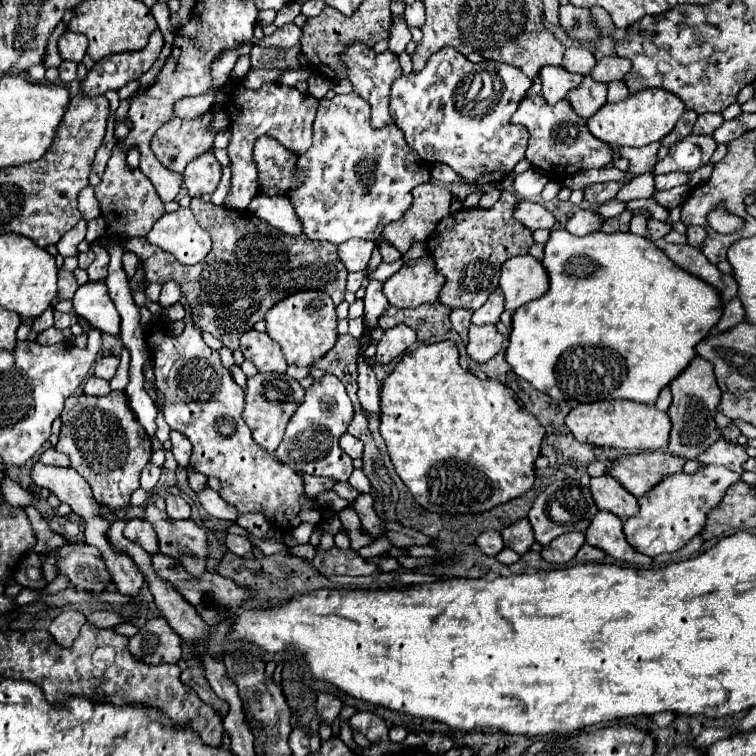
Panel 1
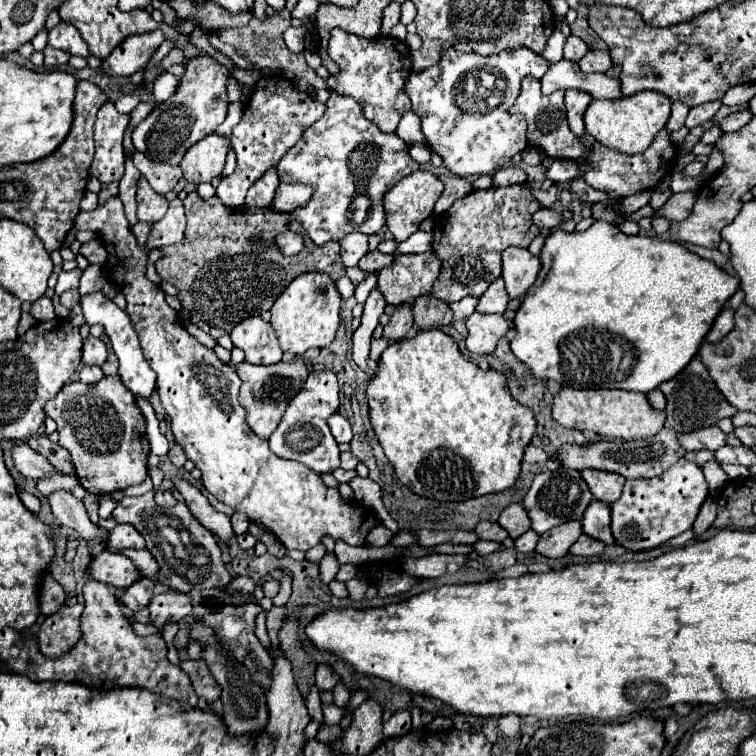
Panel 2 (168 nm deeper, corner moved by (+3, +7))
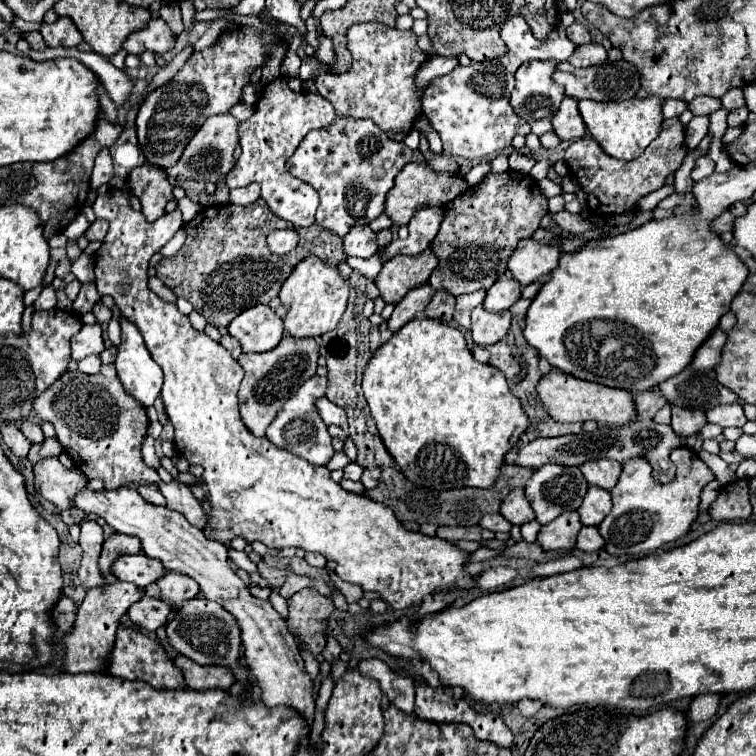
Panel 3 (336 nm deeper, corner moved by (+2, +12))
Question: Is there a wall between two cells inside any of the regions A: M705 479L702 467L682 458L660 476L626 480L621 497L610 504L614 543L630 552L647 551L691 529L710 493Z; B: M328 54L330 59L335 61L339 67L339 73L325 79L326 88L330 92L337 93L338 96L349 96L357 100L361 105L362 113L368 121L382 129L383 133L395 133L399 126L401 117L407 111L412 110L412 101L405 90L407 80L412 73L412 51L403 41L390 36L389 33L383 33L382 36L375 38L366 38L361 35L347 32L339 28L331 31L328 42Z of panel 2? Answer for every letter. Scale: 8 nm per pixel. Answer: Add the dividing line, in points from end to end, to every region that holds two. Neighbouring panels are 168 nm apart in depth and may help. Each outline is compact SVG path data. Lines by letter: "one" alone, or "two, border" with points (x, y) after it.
A: one
B: one

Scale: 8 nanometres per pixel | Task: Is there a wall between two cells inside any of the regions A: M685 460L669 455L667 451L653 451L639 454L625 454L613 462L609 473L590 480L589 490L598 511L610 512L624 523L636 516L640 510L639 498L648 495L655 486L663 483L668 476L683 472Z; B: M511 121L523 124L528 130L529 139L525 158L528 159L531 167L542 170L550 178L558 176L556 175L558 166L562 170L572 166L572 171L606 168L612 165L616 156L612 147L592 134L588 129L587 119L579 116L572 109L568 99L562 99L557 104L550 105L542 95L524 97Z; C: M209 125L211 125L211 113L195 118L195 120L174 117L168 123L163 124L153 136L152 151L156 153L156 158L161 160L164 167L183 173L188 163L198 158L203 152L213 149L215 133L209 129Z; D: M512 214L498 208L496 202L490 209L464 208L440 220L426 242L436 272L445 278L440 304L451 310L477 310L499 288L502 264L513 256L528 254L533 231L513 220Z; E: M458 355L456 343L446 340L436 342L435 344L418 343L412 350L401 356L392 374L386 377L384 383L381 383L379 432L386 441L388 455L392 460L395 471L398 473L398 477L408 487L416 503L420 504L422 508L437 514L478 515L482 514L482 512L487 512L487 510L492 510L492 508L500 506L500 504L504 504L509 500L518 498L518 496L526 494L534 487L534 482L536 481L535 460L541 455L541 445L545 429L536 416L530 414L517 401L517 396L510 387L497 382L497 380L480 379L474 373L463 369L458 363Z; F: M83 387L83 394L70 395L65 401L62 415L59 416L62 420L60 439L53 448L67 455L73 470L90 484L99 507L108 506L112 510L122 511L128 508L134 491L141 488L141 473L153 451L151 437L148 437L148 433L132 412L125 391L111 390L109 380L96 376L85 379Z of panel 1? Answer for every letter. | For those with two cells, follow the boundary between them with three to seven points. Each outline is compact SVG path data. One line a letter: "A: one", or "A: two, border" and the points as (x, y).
A: two, border (608, 474), (613, 475), (638, 499)
B: one
C: one
D: one
E: one
F: two, border (112, 391), (101, 396), (83, 394)

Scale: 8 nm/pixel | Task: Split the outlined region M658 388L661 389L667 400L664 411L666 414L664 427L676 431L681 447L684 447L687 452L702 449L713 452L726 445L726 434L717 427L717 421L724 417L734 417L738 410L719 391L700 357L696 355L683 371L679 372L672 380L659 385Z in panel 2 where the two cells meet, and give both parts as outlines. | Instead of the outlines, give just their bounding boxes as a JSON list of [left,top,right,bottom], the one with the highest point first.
[[659,355,737,434],[678,424,726,452]]

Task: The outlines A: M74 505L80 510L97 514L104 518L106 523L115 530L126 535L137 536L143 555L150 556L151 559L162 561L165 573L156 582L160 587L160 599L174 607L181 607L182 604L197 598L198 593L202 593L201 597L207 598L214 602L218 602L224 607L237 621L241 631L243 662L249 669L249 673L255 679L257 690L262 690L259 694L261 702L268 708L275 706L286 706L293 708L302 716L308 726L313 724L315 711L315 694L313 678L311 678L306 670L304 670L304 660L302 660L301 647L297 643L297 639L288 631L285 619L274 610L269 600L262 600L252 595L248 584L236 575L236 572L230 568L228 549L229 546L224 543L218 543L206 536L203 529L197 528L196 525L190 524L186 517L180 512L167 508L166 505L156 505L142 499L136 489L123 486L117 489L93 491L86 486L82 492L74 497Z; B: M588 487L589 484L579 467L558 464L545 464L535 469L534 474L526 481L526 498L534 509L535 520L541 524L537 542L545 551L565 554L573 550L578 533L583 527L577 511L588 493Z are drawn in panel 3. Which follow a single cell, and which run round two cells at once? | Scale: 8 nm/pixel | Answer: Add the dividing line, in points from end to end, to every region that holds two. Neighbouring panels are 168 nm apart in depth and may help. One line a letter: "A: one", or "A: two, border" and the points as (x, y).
A: two, border (165, 572), (177, 571), (180, 574), (187, 575), (196, 582), (199, 591)
B: two, border (576, 511), (563, 511), (556, 518), (541, 525)

